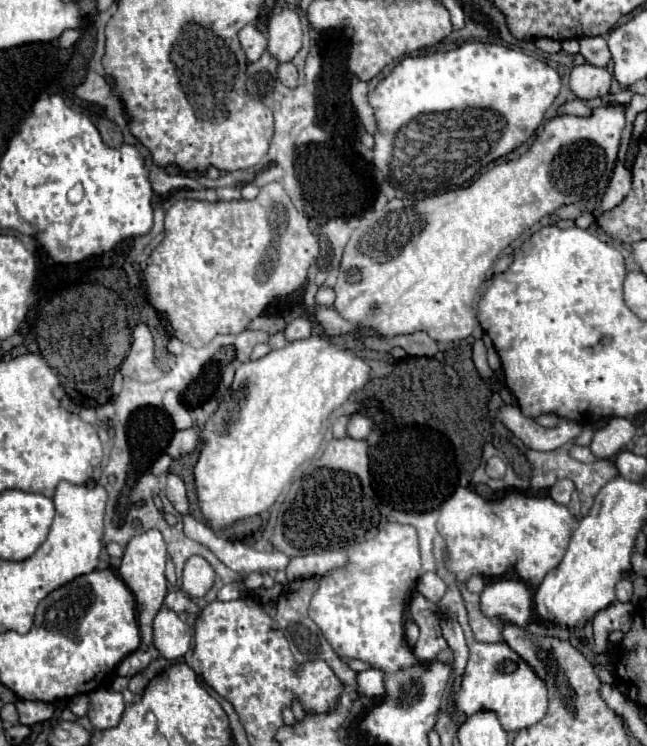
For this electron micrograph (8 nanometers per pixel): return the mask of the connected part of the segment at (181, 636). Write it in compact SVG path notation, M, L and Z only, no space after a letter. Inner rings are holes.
M161 608L161 612L155 616L153 628L155 646L167 660L181 658L191 648L191 628L181 622L173 610Z

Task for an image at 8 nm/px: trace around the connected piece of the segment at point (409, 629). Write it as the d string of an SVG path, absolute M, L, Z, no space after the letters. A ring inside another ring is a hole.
M407 621L404 625L404 629L405 643L413 648L419 638L419 627L414 621Z

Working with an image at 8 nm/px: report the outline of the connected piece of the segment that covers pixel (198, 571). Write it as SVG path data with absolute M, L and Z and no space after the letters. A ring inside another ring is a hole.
M193 556L187 560L183 570L183 592L187 592L191 598L205 596L205 592L213 586L213 568L201 558Z

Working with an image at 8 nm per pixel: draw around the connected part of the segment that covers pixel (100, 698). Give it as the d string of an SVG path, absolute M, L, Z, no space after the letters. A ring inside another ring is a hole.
M95 690L89 694L91 704L89 704L89 720L97 730L107 730L113 728L121 722L125 702L123 694L113 692L113 690Z

